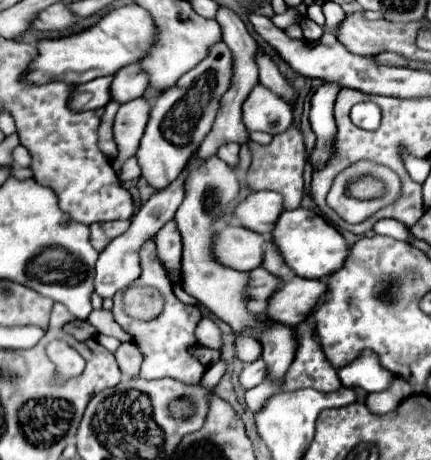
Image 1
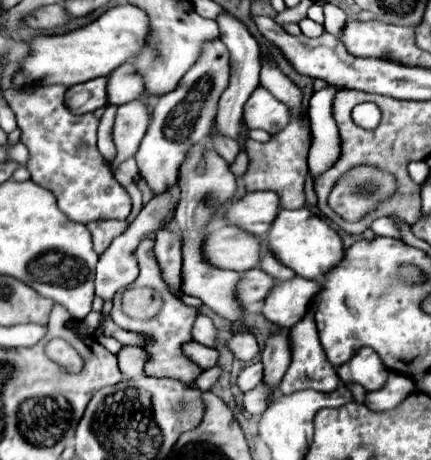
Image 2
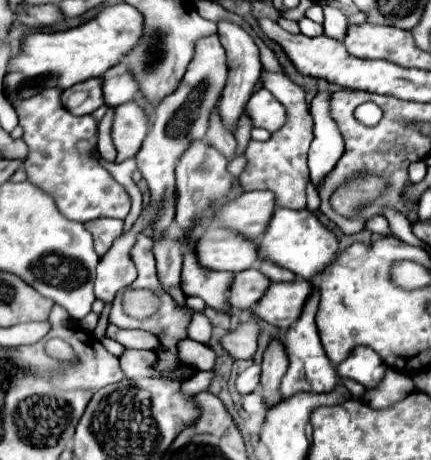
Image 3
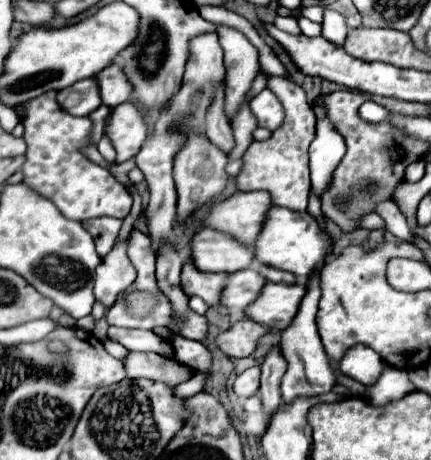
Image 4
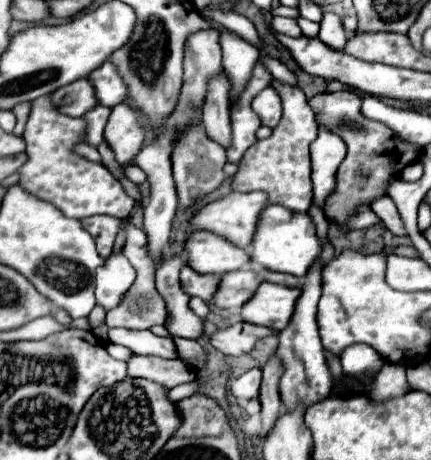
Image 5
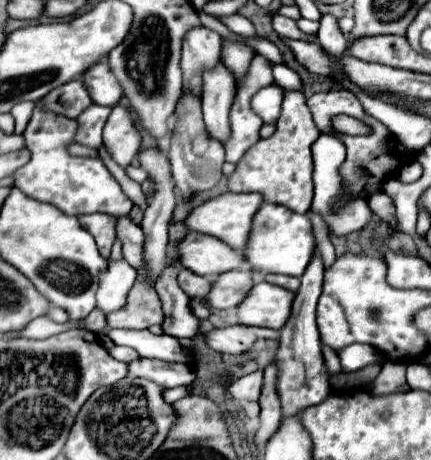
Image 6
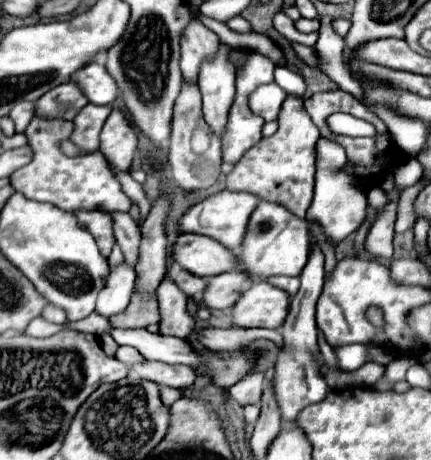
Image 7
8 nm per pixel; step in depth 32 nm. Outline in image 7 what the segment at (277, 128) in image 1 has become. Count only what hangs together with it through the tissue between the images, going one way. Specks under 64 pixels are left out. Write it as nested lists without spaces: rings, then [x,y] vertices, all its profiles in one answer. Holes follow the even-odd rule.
[[[266,84],[260,86],[252,96],[250,96],[250,108],[252,112],[256,112],[258,116],[262,116],[266,122],[276,120],[280,106],[286,98],[286,92],[278,86],[278,84]]]

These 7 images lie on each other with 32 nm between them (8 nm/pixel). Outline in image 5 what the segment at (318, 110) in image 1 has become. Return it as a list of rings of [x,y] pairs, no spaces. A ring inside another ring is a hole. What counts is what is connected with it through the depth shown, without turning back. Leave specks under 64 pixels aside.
[[[318,126],[318,138],[310,144],[310,160],[312,160],[312,186],[314,186],[314,202],[322,208],[322,200],[326,200],[336,186],[336,168],[344,160],[346,144],[344,140],[330,132],[326,126]]]

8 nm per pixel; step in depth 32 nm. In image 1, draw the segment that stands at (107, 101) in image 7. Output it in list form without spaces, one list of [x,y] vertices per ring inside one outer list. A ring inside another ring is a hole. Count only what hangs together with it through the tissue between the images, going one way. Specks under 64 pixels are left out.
[[[138,64],[124,66],[120,72],[114,74],[112,100],[124,104],[136,96],[142,96],[146,88],[148,88],[148,74]]]

